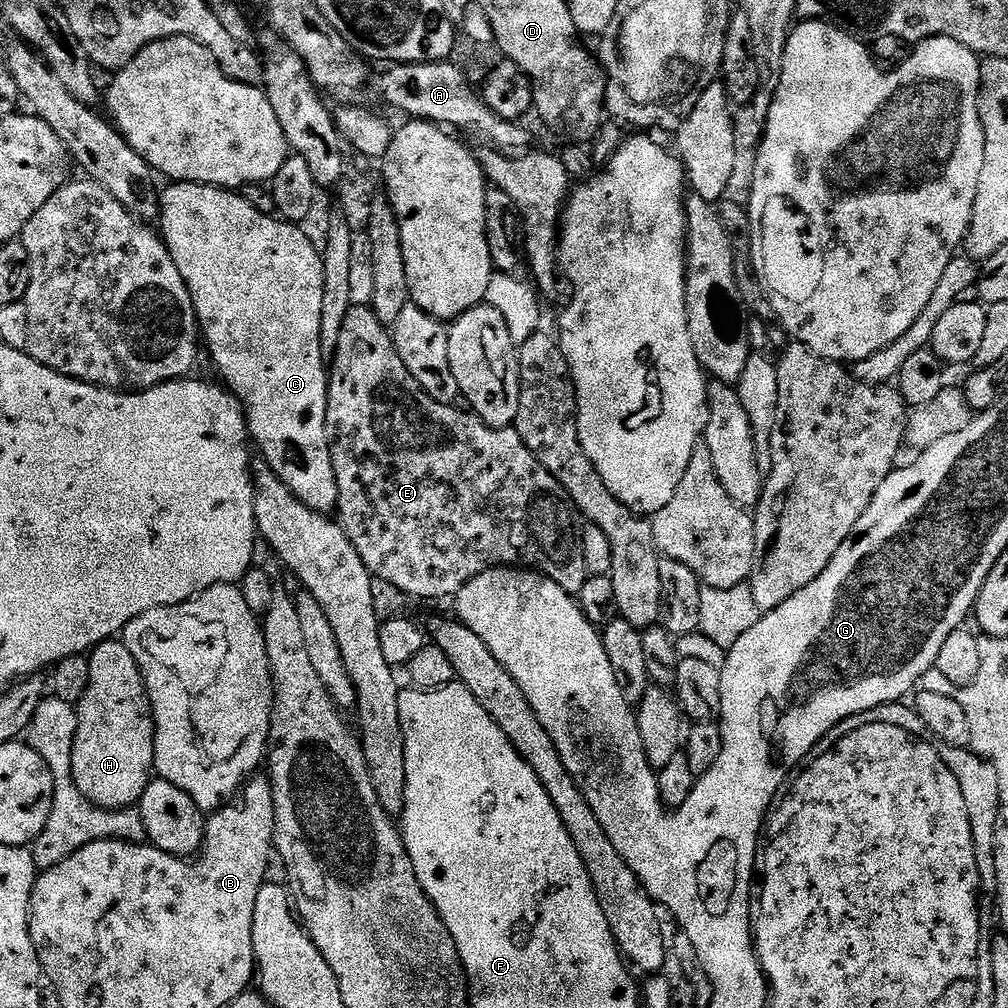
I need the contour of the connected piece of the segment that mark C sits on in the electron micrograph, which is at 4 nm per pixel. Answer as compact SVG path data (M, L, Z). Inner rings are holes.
M172 182L168 189L160 192L160 215L158 217L159 235L168 248L168 253L174 258L174 266L178 266L178 274L188 287L192 305L196 311L196 323L202 333L206 352L212 355L216 368L220 371L219 379L226 385L227 391L240 400L243 419L248 422L249 437L260 447L259 455L274 470L274 474L291 490L310 510L331 513L338 502L338 482L334 478L334 466L328 449L326 434L326 406L328 405L328 377L326 357L322 354L322 294L324 293L324 257L321 249L312 245L312 240L303 232L303 227L295 223L277 218L267 212L259 212L248 201L247 195L227 188L214 188L211 184L182 184Z

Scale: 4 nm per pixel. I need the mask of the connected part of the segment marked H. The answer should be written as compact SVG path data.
M123 639L103 640L97 648L92 649L87 659L90 670L89 686L82 694L80 702L75 705L78 730L74 734L72 747L72 777L78 790L82 790L82 794L86 794L86 798L94 802L97 808L130 808L139 805L154 772L156 724L152 720L148 691L138 662L134 662L134 654L130 654Z

